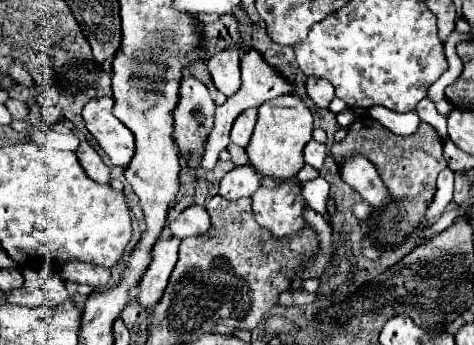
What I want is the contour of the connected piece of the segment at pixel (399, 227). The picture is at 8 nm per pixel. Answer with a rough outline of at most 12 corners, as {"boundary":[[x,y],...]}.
{"boundary":[[358,117],[331,153],[366,155],[390,191],[362,237],[394,251],[420,223],[448,165],[428,123],[396,135]]}

